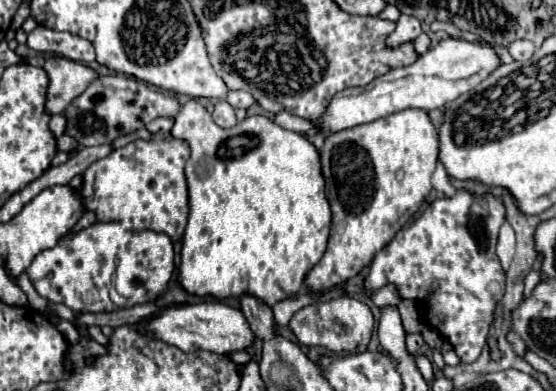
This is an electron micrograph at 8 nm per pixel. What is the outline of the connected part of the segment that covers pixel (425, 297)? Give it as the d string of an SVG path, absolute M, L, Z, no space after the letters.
M456 192L456 196L452 198L434 200L412 226L400 230L394 240L374 256L374 260L370 262L370 272L362 282L364 294L372 298L374 290L392 282L400 298L412 298L424 306L424 322L440 330L440 334L452 344L454 352L464 364L474 362L486 344L494 308L504 296L506 276L494 252L502 222L504 206L490 194L486 202L468 192Z

